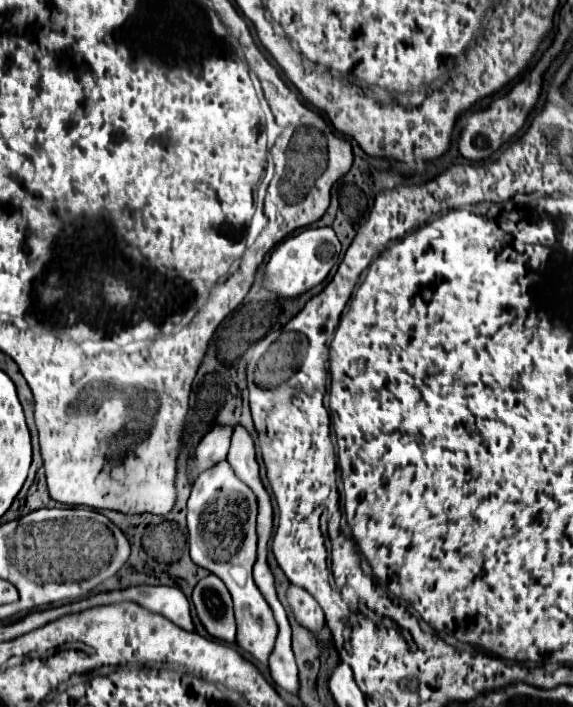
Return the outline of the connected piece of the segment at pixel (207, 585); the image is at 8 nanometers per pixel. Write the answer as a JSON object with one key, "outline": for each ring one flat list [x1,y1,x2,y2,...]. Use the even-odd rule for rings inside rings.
{"outline":[[208,575,198,581,192,593,196,613,206,631,226,643,236,641,236,623,232,613,232,597,216,575]]}

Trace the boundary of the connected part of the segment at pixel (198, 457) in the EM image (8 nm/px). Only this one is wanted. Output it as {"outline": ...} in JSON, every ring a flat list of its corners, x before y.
{"outline":[[218,423,216,427,212,427,212,431,208,431,208,435,204,435,204,439,198,443,196,455,194,455,196,473,202,473,202,471,210,469,214,463,226,459,232,431,234,431,232,425]]}

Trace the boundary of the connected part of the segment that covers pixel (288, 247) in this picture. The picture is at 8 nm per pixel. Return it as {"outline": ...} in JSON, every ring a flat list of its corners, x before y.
{"outline":[[320,227,316,231,300,231,298,235,292,235,284,243,280,243,270,255,270,261,266,265,264,287,268,291,278,293,280,297,298,297,306,289,326,279,326,275,330,273,330,269,338,259,338,253,340,253,340,241,332,231,332,227]]}

